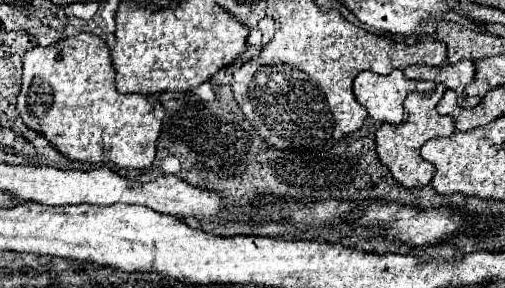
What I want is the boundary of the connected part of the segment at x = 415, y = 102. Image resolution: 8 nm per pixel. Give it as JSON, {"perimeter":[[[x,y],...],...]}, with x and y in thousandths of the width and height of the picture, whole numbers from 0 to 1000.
{"perimeter":[[[865,295],[857,309],[857,323],[810,323],[802,344],[802,420],[790,434],[758,427],[743,462],[747,531],[750,531],[754,566],[774,594],[782,628],[790,628],[802,649],[842,649],[853,635],[853,622],[861,608],[861,580],[834,552],[830,517],[842,503],[842,490],[850,490],[857,476],[893,469],[901,455],[897,406],[869,399],[861,378],[869,344],[877,337],[877,323],[881,323],[877,295]]]}

